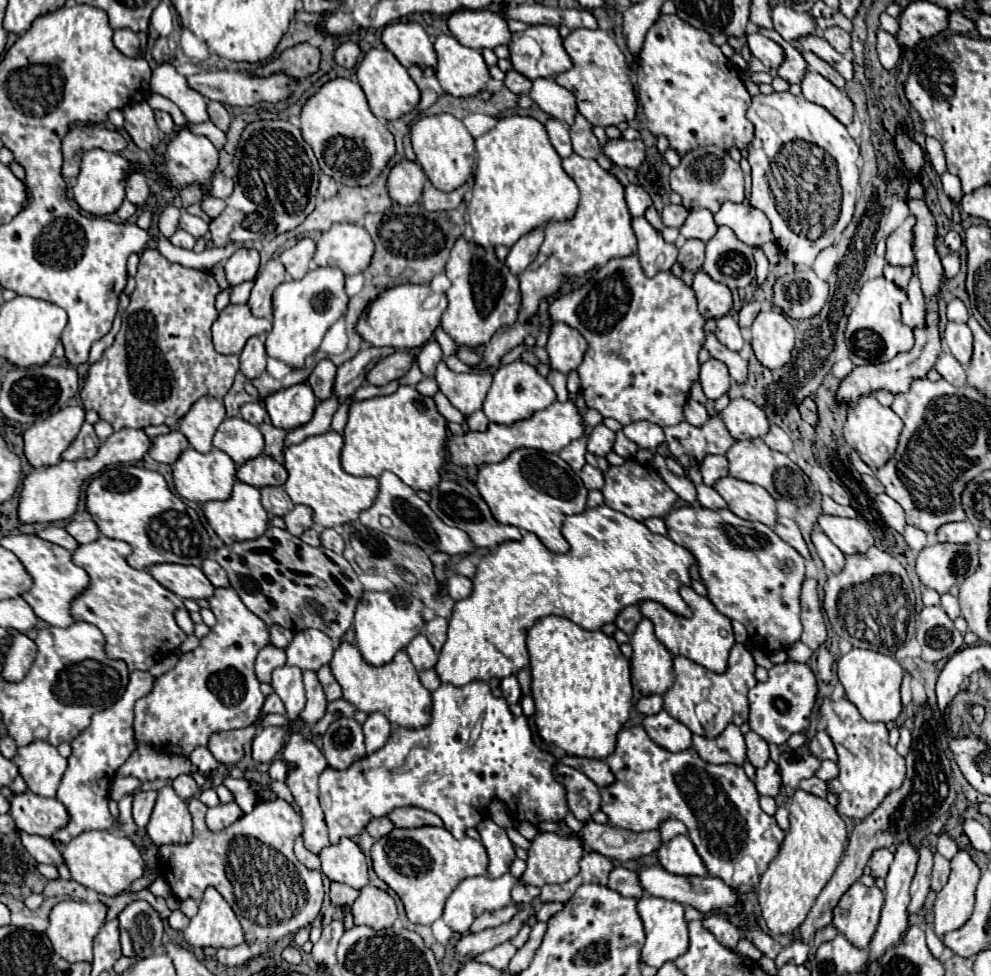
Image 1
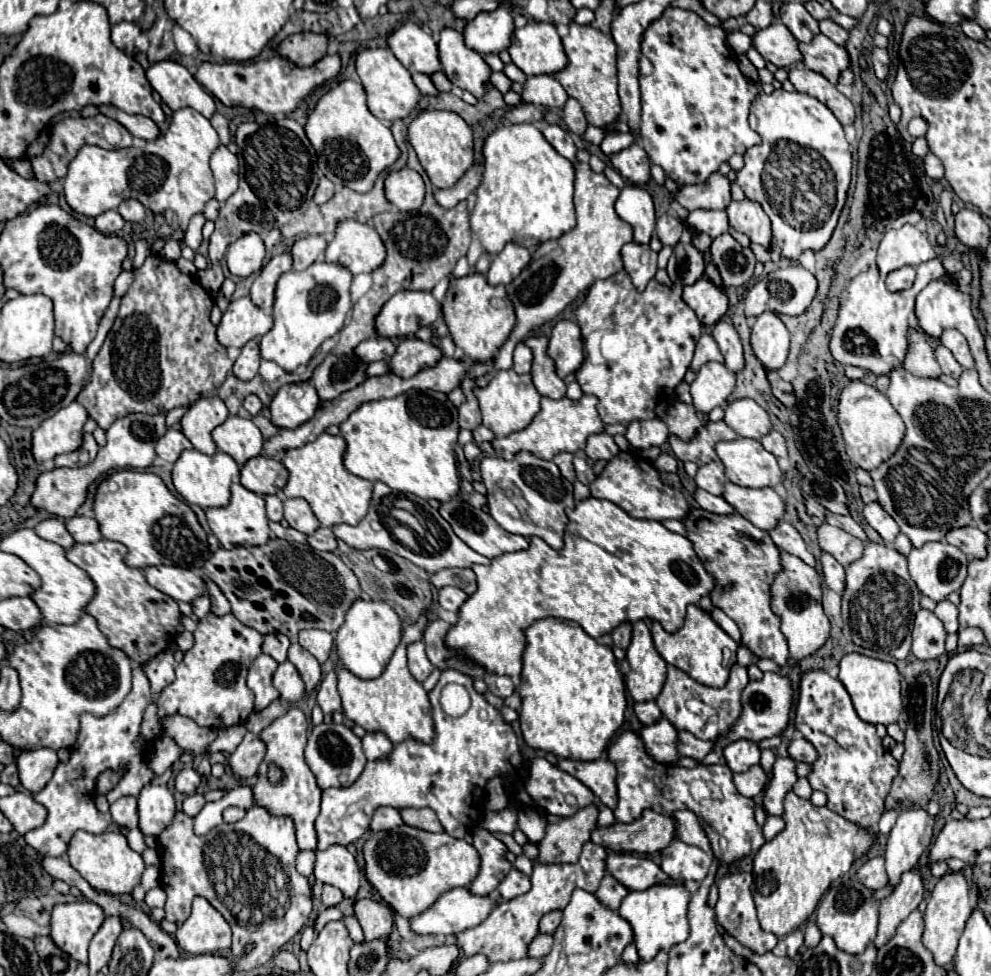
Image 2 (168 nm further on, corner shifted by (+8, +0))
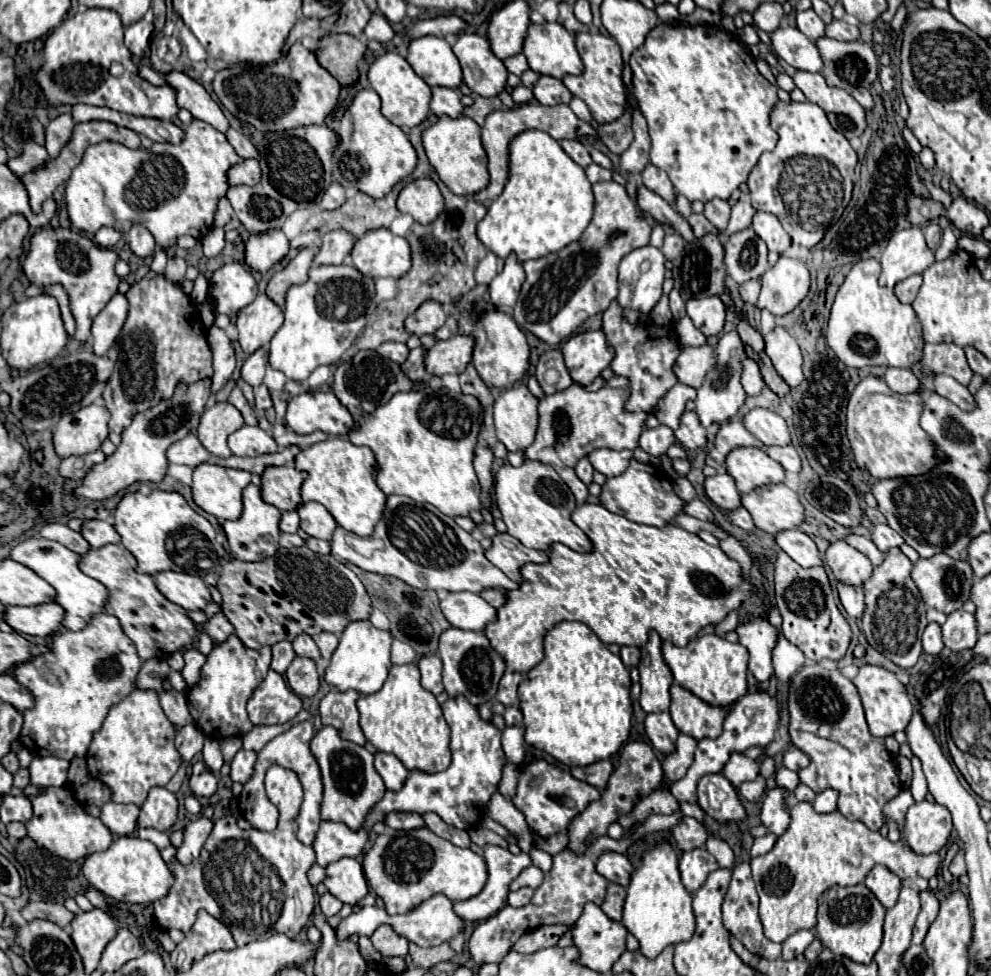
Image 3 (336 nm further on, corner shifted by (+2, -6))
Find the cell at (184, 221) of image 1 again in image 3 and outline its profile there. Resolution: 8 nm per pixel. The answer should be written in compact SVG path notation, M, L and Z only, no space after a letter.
M214 227L204 239L202 239L202 251L206 257L216 257L224 247L224 229Z

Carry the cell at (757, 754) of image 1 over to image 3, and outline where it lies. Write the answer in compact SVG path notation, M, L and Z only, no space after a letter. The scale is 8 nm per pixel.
M732 753L730 755L730 761L724 767L724 777L734 787L738 787L738 785L742 785L746 781L754 781L758 777L758 769L760 769L758 761L748 759L742 753Z

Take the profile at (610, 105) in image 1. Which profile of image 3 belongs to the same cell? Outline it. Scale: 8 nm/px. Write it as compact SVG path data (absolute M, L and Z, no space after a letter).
M578 33L576 47L584 61L584 71L580 75L566 75L562 79L564 85L570 89L572 95L580 97L588 105L592 117L600 125L616 121L618 117L622 117L624 103L626 103L626 93L624 93L624 83L622 83L624 61L622 61L622 53L620 53L616 39L612 39L610 35L602 35L602 33L594 33L594 35Z

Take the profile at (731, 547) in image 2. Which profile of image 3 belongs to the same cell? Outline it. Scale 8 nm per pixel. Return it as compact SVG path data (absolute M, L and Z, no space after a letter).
M756 619L756 621L748 621L742 623L736 629L740 643L748 649L750 653L750 663L748 669L750 673L762 683L768 681L772 677L772 649L776 645L776 629L764 621L764 619Z

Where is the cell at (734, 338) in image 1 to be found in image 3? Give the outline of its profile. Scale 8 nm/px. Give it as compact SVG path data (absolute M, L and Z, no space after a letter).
M752 359L744 361L744 371L742 371L742 385L746 389L748 395L760 395L760 391L764 389L764 379L760 375L758 365Z

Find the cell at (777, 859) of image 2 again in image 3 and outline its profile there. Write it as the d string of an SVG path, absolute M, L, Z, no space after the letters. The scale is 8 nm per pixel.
M796 803L790 809L790 819L788 829L776 839L774 849L752 859L752 875L760 895L760 921L764 925L764 935L774 943L784 943L800 929L812 929L816 925L820 895L834 885L850 887L862 883L876 865L888 867L900 879L930 879L938 873L938 853L916 855L908 851L902 837L892 843L878 831L870 831L864 823L840 815L840 811L820 815L810 803Z

